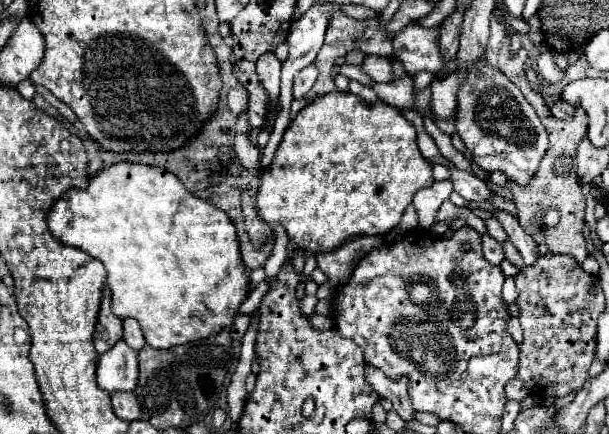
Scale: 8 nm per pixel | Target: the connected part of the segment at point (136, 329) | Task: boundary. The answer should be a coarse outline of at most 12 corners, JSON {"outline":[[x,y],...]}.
{"outline":[[124,319],[124,341],[138,353],[146,343],[136,319]]}

